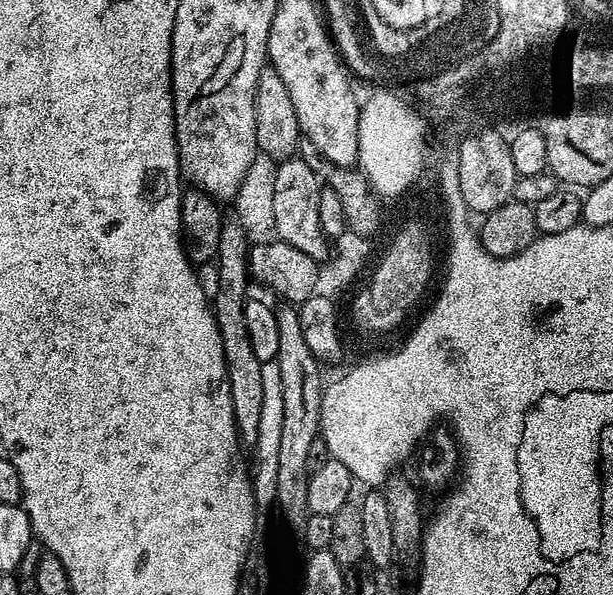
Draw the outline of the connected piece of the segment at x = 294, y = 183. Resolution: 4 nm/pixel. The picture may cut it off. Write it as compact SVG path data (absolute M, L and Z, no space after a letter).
M301 156L286 158L278 165L275 172L275 228L277 238L291 244L291 248L299 248L299 252L307 252L307 256L318 260L330 257L330 239L320 226L319 204L322 183L317 183L317 174L301 159Z

